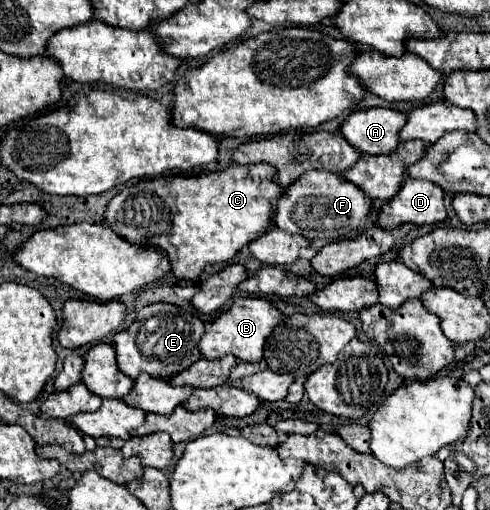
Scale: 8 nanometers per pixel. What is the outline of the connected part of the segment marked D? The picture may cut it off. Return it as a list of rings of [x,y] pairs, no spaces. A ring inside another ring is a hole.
[[[407,179],[401,191],[379,213],[379,227],[395,229],[403,223],[433,225],[447,219],[443,189],[431,181]]]

